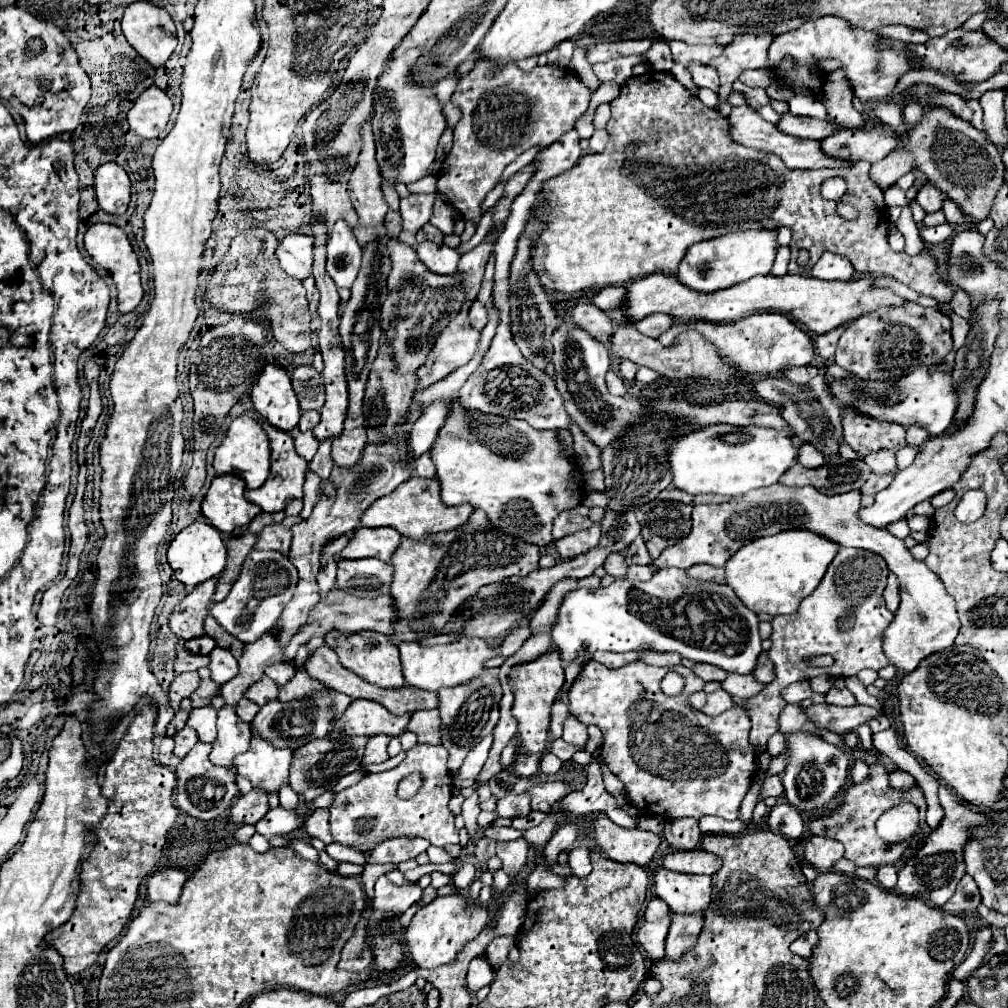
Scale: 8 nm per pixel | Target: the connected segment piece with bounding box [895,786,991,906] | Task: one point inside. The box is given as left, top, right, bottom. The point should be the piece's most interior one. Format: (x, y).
(932, 876)

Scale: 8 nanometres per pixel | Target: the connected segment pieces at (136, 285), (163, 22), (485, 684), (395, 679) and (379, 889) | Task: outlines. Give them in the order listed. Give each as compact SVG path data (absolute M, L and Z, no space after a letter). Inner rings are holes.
M93 224L85 234L85 250L95 262L99 262L111 274L113 282L117 284L119 310L123 314L135 310L143 298L143 288L141 288L141 276L139 276L139 260L127 240L127 234L115 224Z
M133 2L123 16L123 34L151 66L163 66L177 46L175 24L165 8L151 2Z
M487 670L479 680L471 680L471 684L459 684L459 688L441 688L439 690L439 712L441 712L441 734L443 734L443 746L449 752L447 768L451 774L455 774L467 752L487 734L493 732L497 720L499 720L499 702L501 702L501 682L497 676L497 670Z
M329 632L325 636L325 644L333 648L339 656L339 662L367 680L369 684L377 684L381 688L401 688L405 686L403 672L401 672L401 660L399 660L399 648L391 642L389 636L383 636L379 632L359 632L359 634L343 634L343 632Z
M381 876L375 882L373 916L377 922L399 918L419 898L421 898L421 888L417 884L395 886L391 880L387 880L387 876Z

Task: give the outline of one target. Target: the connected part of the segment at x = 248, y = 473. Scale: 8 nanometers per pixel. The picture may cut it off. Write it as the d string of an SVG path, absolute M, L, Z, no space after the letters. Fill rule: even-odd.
M249 414L235 418L227 430L227 436L223 438L223 442L219 444L219 448L215 452L213 468L217 474L235 474L235 476L243 478L247 488L259 488L267 480L269 468L271 468L269 436L263 430L263 426Z

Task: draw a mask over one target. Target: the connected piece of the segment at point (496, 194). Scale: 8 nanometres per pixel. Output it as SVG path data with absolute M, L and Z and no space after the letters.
M508 180L498 183L485 197L482 203L482 211L485 213L489 210L489 206L494 206L497 200L503 196L503 192Z

